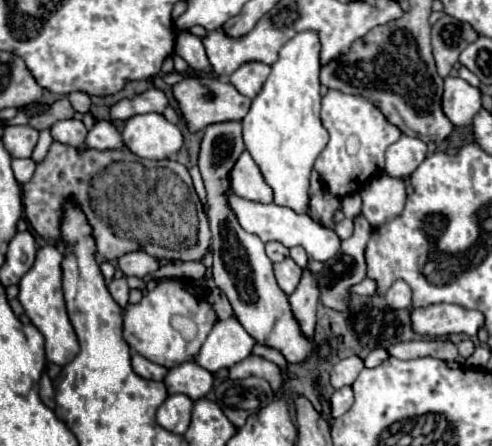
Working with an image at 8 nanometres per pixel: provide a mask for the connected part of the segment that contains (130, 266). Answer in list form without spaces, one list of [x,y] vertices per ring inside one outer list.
[[[134,251],[118,257],[118,267],[124,275],[134,275],[138,279],[144,279],[148,273],[154,273],[158,267],[168,265],[168,261],[158,261],[150,257],[146,251]]]

